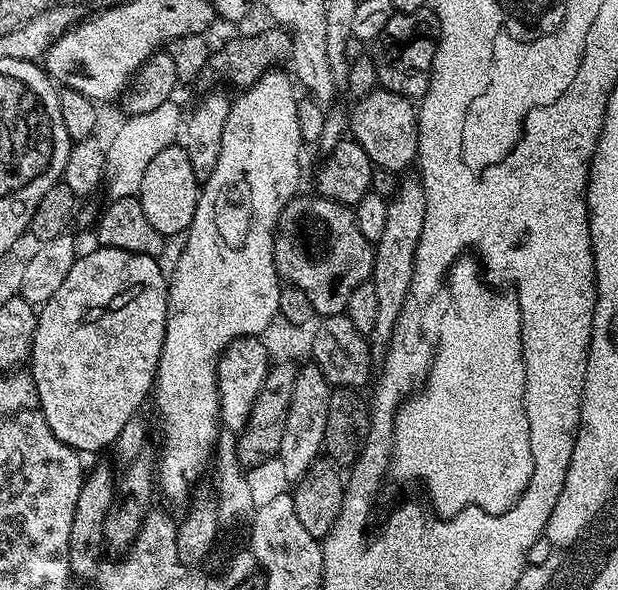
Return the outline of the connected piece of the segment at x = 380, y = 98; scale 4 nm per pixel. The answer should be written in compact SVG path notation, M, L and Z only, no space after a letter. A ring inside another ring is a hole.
M381 86L372 94L357 97L354 109L348 112L349 135L368 154L375 168L402 174L418 159L418 114L415 101Z

